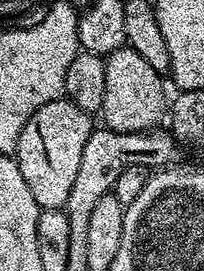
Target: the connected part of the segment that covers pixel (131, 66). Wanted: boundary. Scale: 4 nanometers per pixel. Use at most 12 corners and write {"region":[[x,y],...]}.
{"region":[[137,51],[107,54],[102,124],[145,133],[168,116],[164,78]]}

